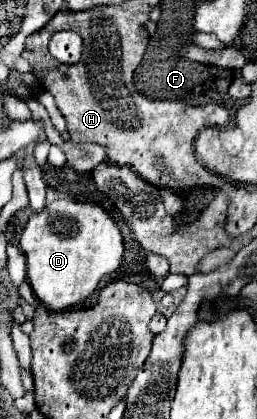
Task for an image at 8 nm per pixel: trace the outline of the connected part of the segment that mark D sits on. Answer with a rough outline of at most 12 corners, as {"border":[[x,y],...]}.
{"border":[[56,200],[20,238],[48,310],[86,300],[124,242],[98,204]]}

